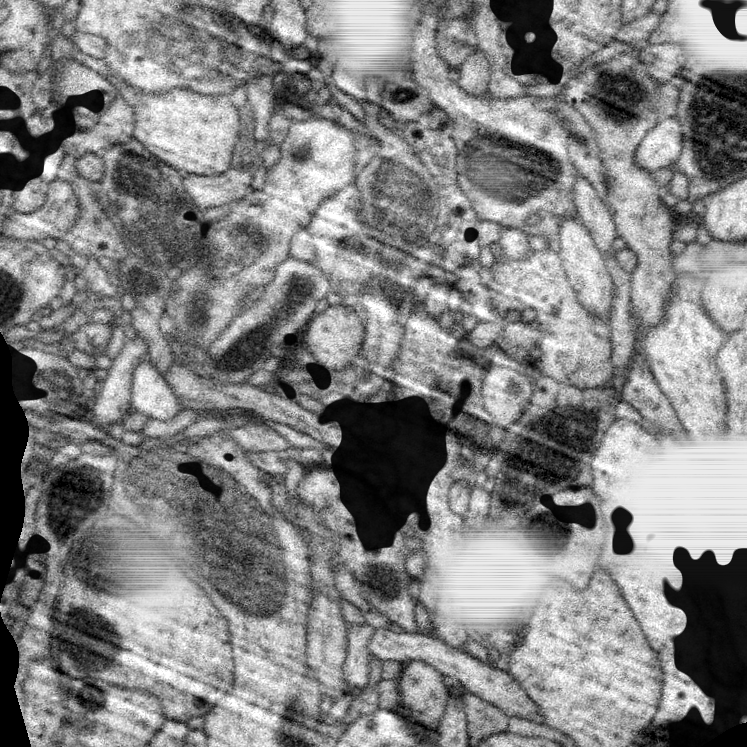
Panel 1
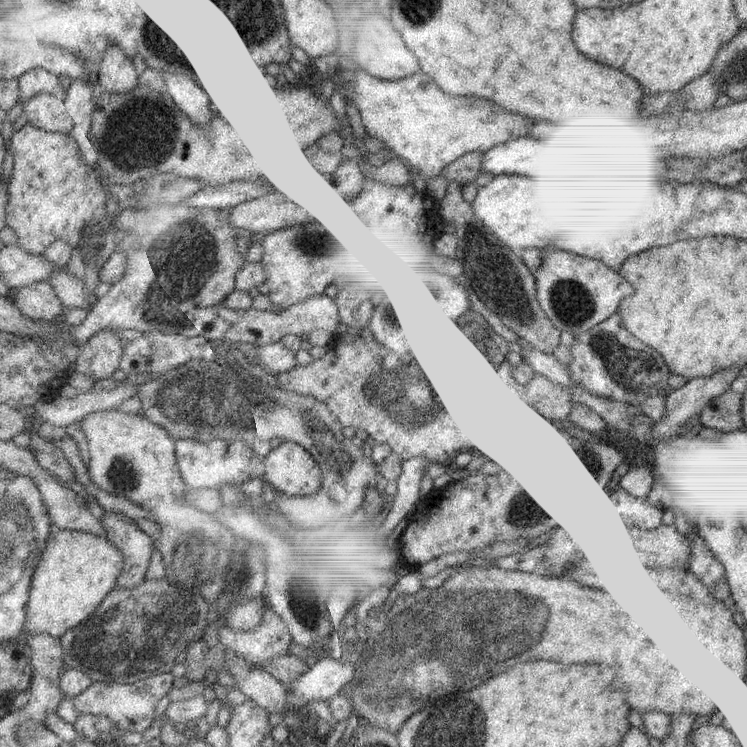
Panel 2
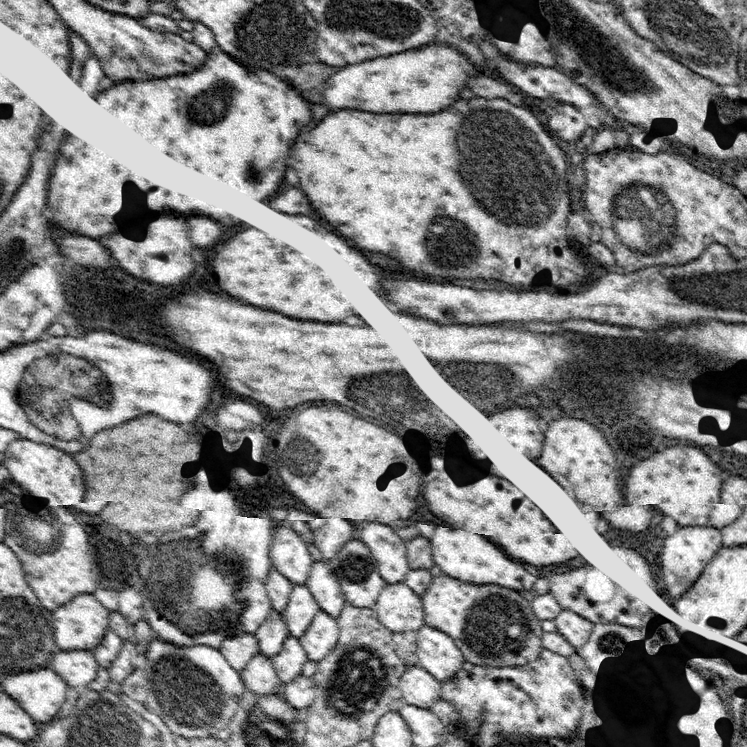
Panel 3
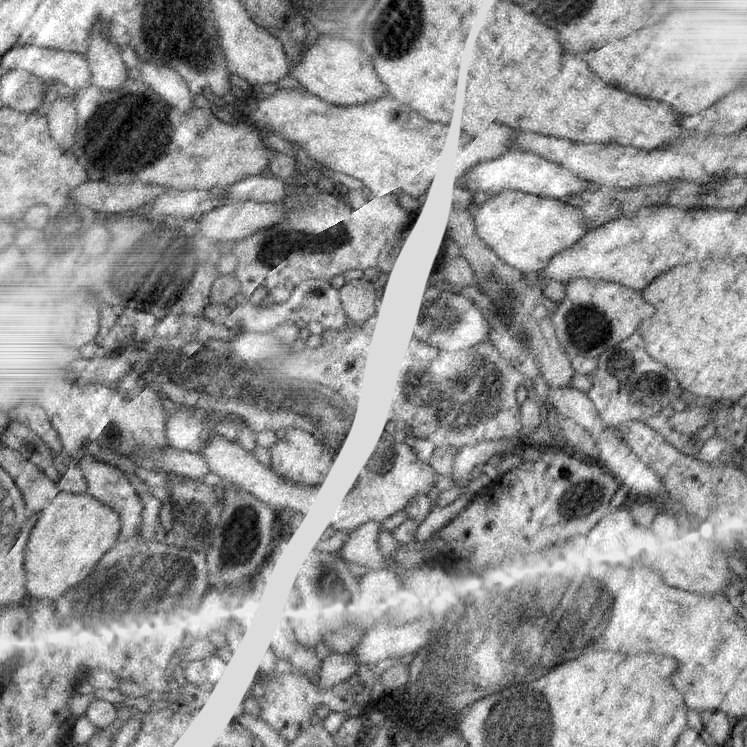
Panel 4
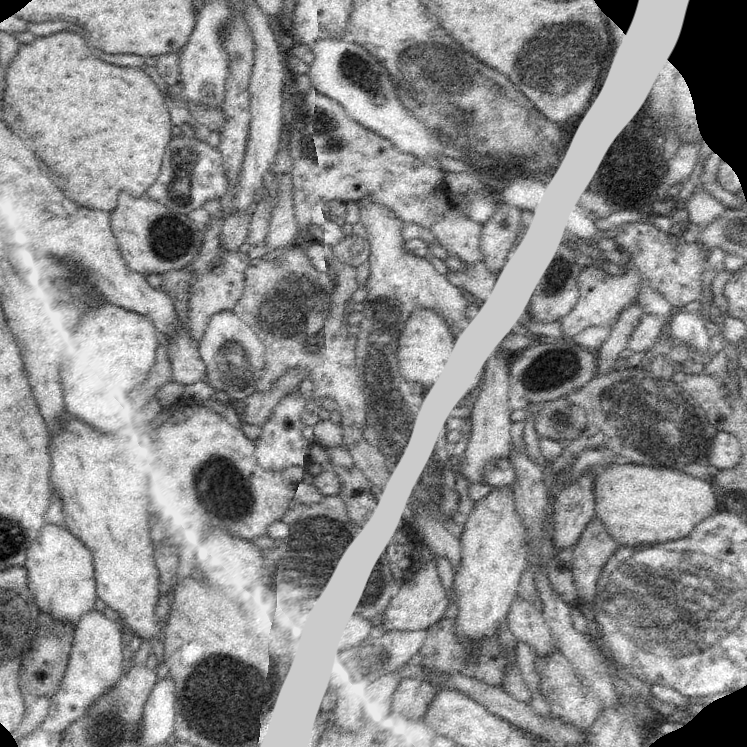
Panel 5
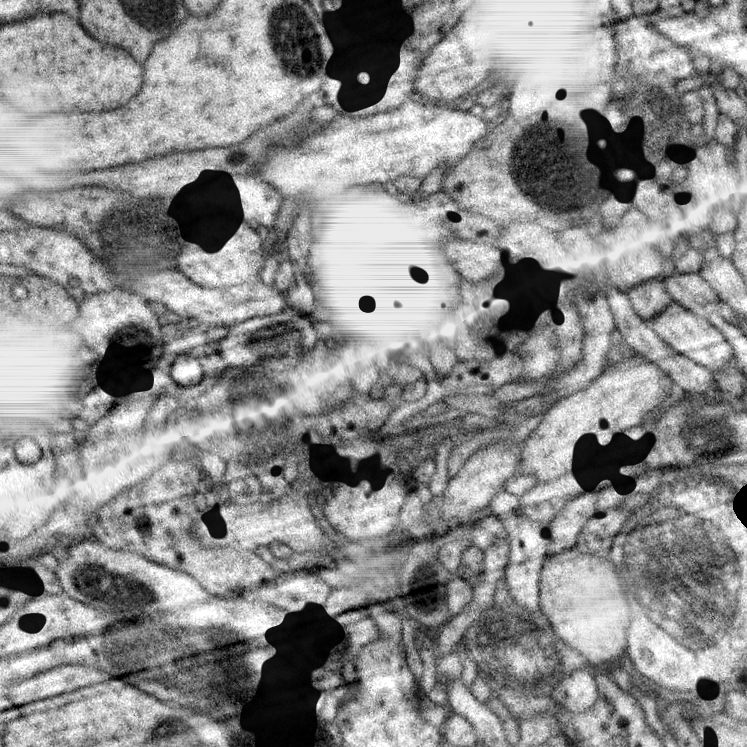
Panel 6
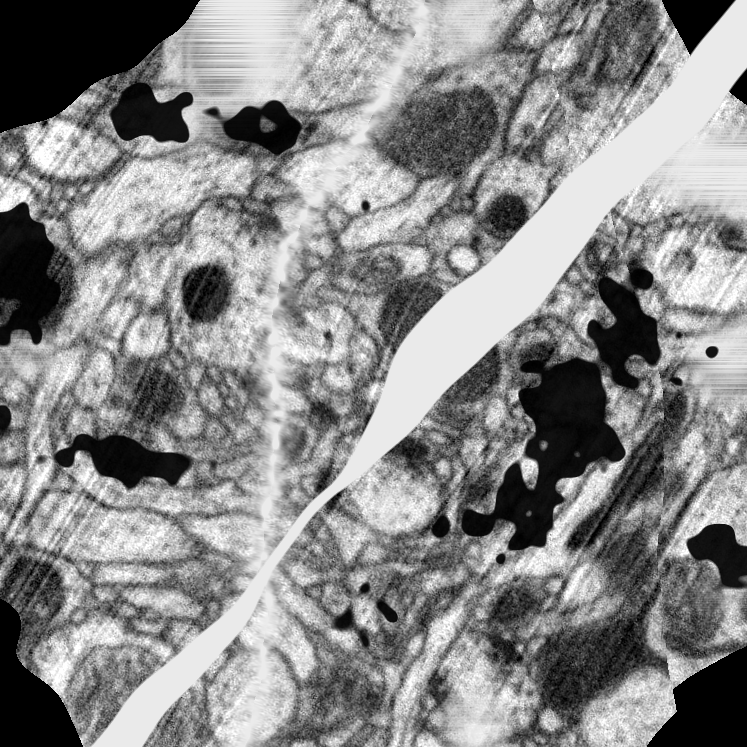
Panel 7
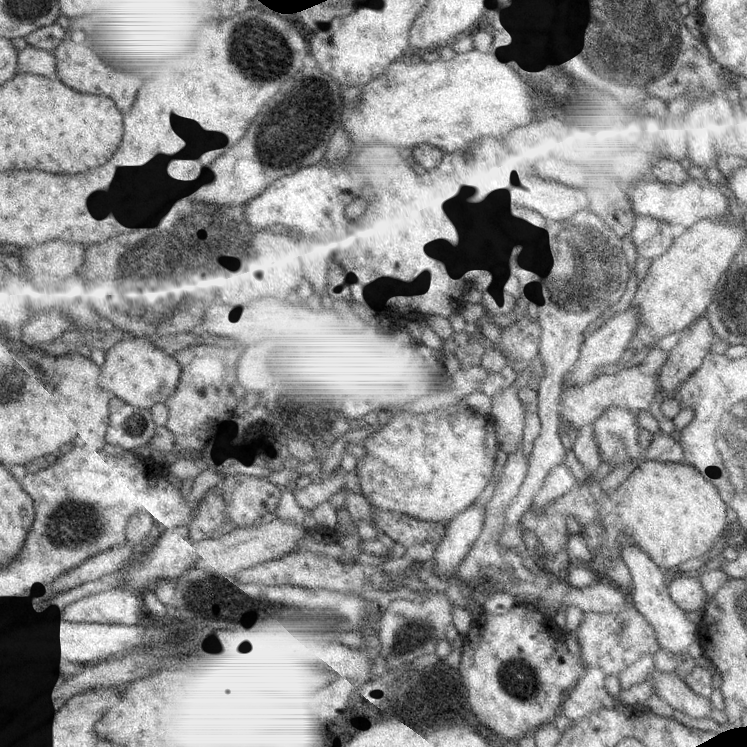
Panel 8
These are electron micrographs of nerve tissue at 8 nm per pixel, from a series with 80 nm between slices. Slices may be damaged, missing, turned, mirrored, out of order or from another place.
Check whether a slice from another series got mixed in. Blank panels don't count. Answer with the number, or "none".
3

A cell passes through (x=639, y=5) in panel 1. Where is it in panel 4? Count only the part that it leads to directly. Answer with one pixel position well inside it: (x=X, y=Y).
(x=19, y=90)

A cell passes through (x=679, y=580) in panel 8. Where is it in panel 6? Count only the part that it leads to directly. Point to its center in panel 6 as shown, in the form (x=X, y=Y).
(x=577, y=691)

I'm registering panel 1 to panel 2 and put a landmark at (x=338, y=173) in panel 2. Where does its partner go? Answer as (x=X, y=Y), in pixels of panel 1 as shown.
(x=605, y=275)

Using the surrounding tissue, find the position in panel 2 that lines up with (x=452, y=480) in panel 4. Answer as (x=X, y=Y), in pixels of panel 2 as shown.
(x=404, y=489)

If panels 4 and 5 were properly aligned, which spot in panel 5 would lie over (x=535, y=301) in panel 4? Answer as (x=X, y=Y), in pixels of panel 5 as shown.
(x=174, y=298)

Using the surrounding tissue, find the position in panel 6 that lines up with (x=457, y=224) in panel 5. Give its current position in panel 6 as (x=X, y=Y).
(x=280, y=594)

